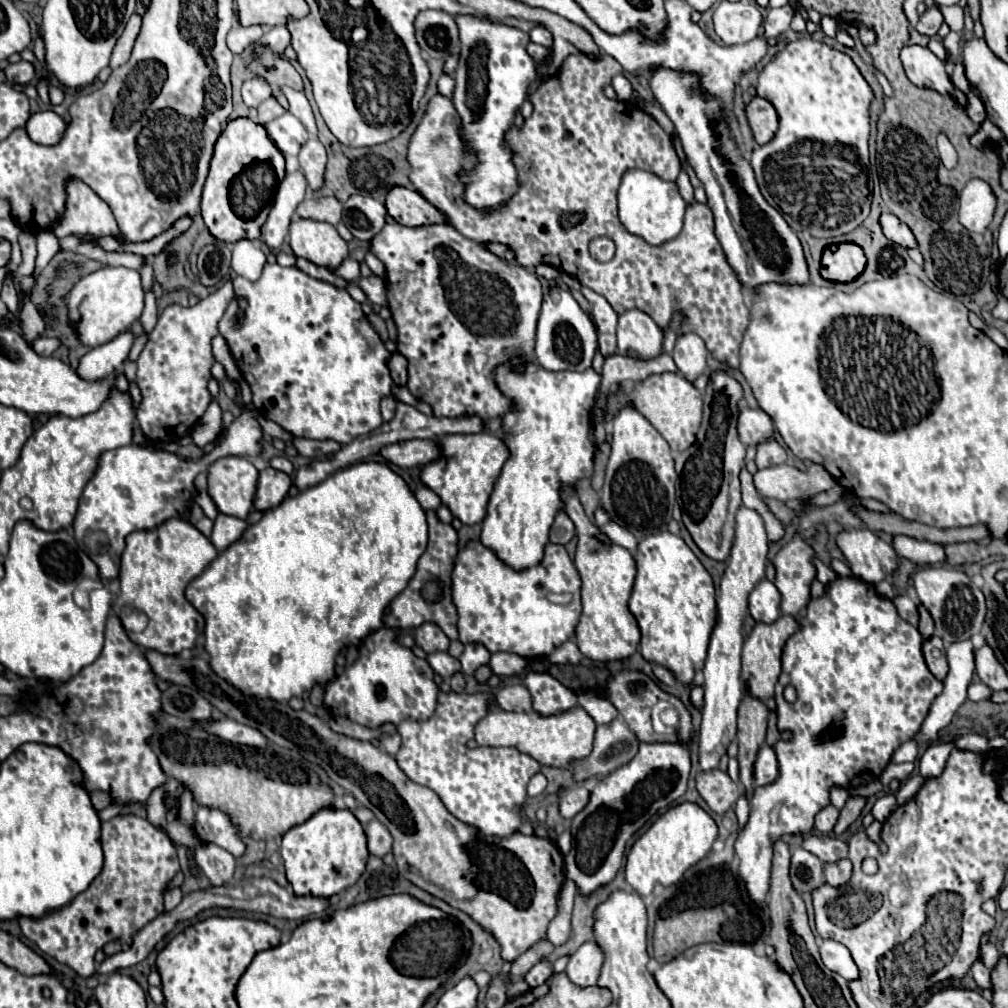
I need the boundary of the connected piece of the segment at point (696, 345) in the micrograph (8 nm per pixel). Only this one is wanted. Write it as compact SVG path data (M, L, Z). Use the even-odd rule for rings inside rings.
M685 334L677 338L675 350L673 350L673 360L679 372L693 382L705 372L705 358L707 358L707 348L705 342L697 334Z

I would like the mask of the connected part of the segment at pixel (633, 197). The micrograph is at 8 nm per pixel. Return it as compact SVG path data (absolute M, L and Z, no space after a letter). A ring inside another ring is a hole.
M627 170L621 178L621 186L617 192L618 216L631 234L645 238L649 244L659 246L667 240L673 240L683 228L685 200L679 194L675 182L663 180L653 172L645 170Z

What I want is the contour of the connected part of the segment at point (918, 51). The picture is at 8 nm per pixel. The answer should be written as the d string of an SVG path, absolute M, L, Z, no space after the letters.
M907 44L901 48L901 62L907 78L915 86L925 86L941 94L953 94L953 84L945 72L943 60L939 60L927 46Z

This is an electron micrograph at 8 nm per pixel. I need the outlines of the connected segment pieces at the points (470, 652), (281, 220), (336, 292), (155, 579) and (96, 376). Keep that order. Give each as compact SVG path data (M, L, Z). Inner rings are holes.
M465 644L465 652L461 654L459 662L463 666L463 674L473 674L479 666L487 664L491 658L491 652L485 650L481 644Z
M301 172L287 174L285 180L279 184L269 218L261 228L261 238L269 248L273 248L273 250L281 248L281 244L289 232L291 216L293 216L297 204L305 198L305 192L307 192L307 182Z
M265 264L261 278L255 280L255 282L243 278L243 276L235 276L233 278L233 286L235 286L235 294L237 296L247 298L247 308L243 310L243 320L237 326L235 318L239 314L239 306L237 306L237 300L233 300L229 304L223 320L219 322L219 332L227 340L227 344L231 348L231 354L233 354L233 358L239 364L239 370L241 370L243 378L249 382L251 390L253 390L253 404L255 404L255 408L257 408L257 412L261 416L277 422L281 428L285 428L287 432L291 432L297 438L313 438L313 440L327 440L327 438L331 438L331 440L341 442L343 446L349 444L353 438L357 438L361 434L369 434L369 432L377 430L383 424L383 418L381 418L381 412L379 412L379 402L381 402L381 398L389 396L391 388L393 388L393 380L391 380L391 374L389 374L389 368L387 368L387 360L389 360L391 352L385 348L385 344L381 342L381 338L377 336L377 332L369 324L367 316L361 310L361 304L355 302L345 288L337 288L337 286L333 286L329 282L311 278L309 274L301 272L297 266L283 268L279 264Z
M169 518L153 530L137 530L127 536L119 572L121 592L113 602L113 610L133 606L147 614L147 628L139 634L129 632L135 644L163 654L179 654L185 648L193 648L197 636L203 632L205 620L187 602L183 590L215 556L217 550L209 538L205 538L191 522L181 518Z
M129 330L121 332L111 342L89 350L79 360L79 366L75 372L87 382L97 382L97 380L105 380L105 378L113 376L115 370L121 368L121 364L129 356L133 340L135 340L133 332L129 332Z

